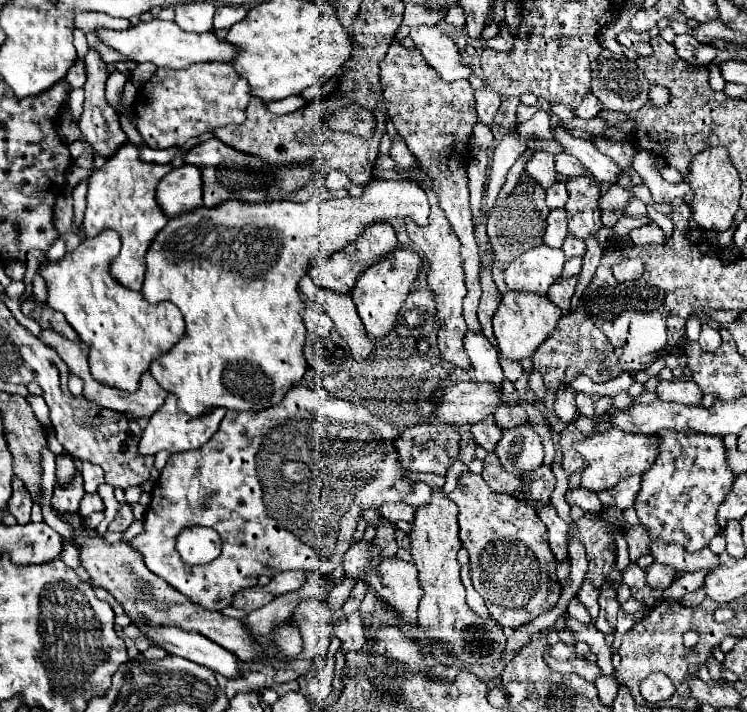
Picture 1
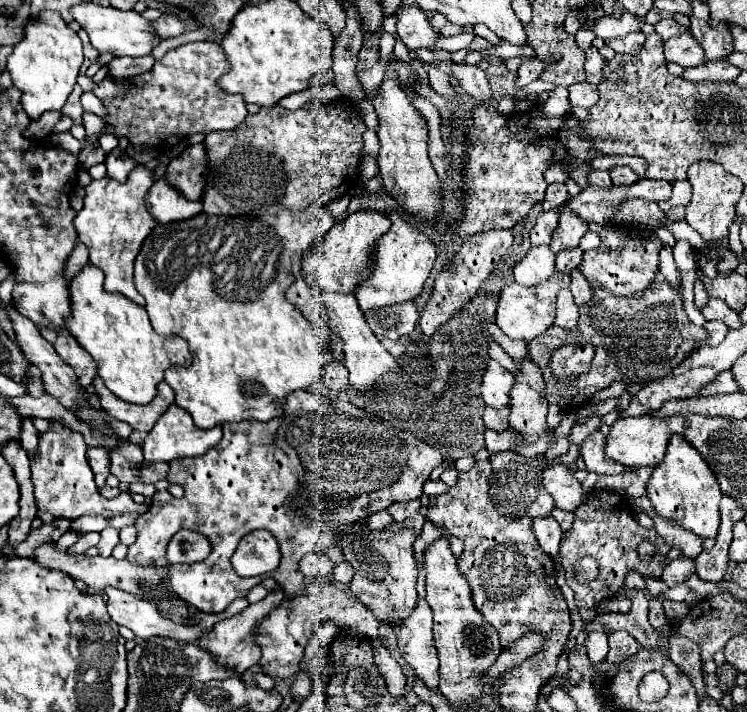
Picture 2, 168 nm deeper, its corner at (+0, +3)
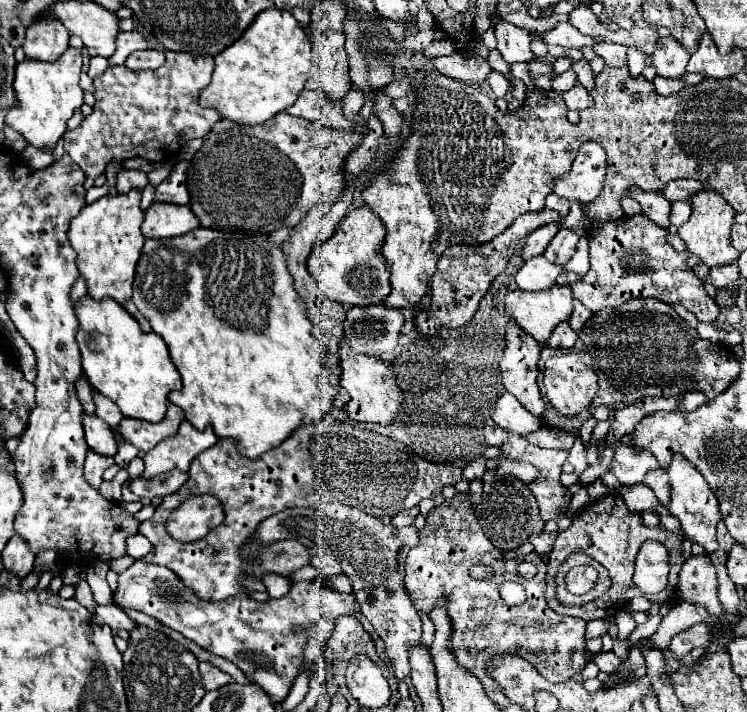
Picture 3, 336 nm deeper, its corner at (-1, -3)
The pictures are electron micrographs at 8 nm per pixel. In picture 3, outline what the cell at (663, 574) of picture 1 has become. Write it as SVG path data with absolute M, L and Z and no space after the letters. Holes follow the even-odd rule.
M691 556L683 568L681 568L681 574L679 574L679 586L677 586L677 596L685 602L691 602L691 604L701 604L709 610L711 616L717 616L717 618L723 618L723 610L721 610L721 602L717 598L717 570L715 566L709 562L709 556Z

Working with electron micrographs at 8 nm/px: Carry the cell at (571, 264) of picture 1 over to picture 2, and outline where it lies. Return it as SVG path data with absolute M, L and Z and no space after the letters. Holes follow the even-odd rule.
M555 272L553 276L542 285L534 288L526 288L512 282L502 288L498 308L496 308L496 326L510 338L514 340L526 340L530 342L534 336L546 332L554 324L556 316L556 294L562 288L568 288L570 285L570 276L564 272Z

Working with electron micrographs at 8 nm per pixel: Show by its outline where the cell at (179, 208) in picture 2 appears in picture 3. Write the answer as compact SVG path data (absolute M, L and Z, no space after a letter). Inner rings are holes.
M151 204L145 212L145 222L141 226L145 238L173 238L199 228L197 216L189 206L173 204Z

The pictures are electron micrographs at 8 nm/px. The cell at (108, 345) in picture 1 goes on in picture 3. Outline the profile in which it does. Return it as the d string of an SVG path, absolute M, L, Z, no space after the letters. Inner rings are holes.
M83 296L77 304L83 372L89 382L107 398L111 398L125 418L161 422L167 410L167 394L181 388L181 376L175 370L165 342L149 332L143 334L137 320L123 310L115 300L93 300Z

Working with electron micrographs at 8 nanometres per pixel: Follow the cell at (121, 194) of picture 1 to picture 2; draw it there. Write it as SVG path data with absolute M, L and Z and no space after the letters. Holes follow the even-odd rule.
M136 166L124 184L110 178L92 180L86 186L84 208L74 218L74 228L78 232L78 238L90 250L90 262L100 270L104 270L106 274L104 290L120 292L140 306L144 306L144 298L134 288L132 268L142 242L152 232L152 228L156 228L156 222L144 204L144 196L152 184L154 184L154 170L148 170L146 166Z

